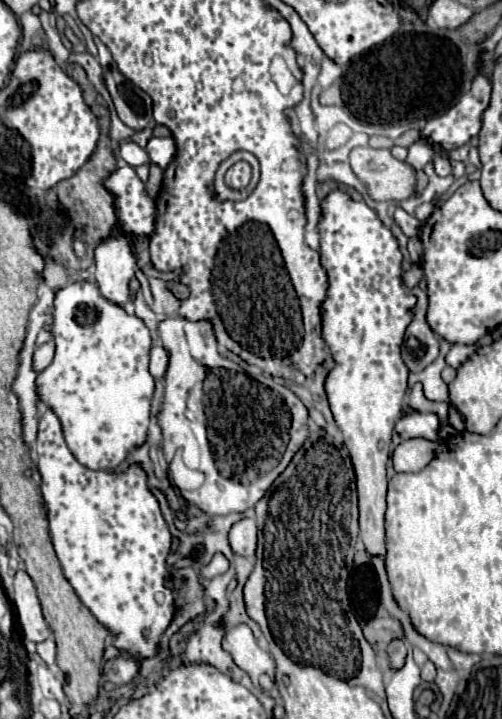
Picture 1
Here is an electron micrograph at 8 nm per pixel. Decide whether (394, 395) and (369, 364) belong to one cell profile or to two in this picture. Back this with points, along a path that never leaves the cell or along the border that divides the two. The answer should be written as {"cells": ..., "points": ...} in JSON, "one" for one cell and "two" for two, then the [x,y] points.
{"cells":"one","points":[[388,391]]}

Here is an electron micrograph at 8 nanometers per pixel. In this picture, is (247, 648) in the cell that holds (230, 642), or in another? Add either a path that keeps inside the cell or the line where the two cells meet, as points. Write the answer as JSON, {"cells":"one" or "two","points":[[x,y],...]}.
{"cells":"one","points":[[239,644]]}

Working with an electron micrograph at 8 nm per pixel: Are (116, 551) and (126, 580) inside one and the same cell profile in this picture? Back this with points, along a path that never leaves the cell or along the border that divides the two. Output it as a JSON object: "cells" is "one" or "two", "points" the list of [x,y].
{"cells":"one","points":[[110,562]]}

